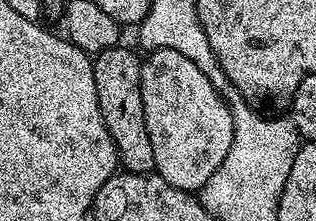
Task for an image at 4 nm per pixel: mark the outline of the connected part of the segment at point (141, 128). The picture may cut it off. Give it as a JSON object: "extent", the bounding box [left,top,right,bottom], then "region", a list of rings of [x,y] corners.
{"extent":[91,45,153,175],"region":[[[126,45],[110,47],[94,56],[91,64],[95,82],[95,101],[101,109],[105,129],[113,137],[124,172],[142,175],[152,166],[153,141],[149,141],[149,129],[145,125],[145,105],[141,101],[140,56],[135,56]]]}

